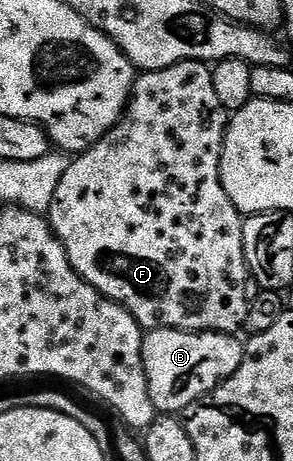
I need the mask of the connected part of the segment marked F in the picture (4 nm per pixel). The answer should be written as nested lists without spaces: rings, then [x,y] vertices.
[[[183,61],[174,67],[166,67],[153,73],[141,72],[132,87],[132,96],[128,98],[128,108],[125,109],[118,124],[101,141],[69,160],[62,175],[62,183],[58,183],[58,191],[54,191],[54,203],[48,208],[46,220],[56,232],[56,237],[62,243],[74,271],[106,299],[110,299],[115,305],[121,305],[145,331],[187,329],[235,334],[245,328],[250,302],[250,294],[248,295],[250,274],[244,258],[244,217],[234,207],[234,203],[230,203],[220,178],[224,131],[229,120],[229,114],[222,107],[214,91],[211,68],[205,62]]]

